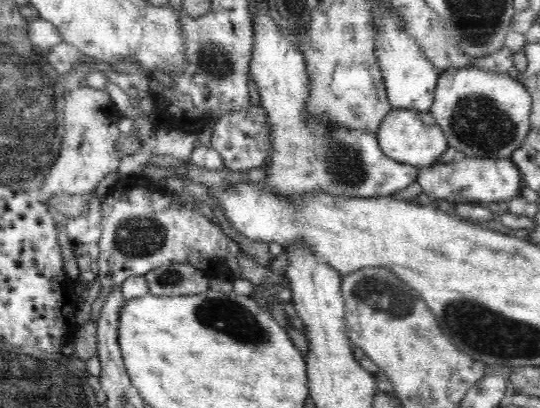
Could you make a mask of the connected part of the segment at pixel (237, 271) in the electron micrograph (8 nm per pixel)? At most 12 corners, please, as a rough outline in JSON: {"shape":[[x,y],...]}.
{"shape":[[145,186],[102,204],[90,319],[127,278],[174,261],[288,282],[190,204]]}

